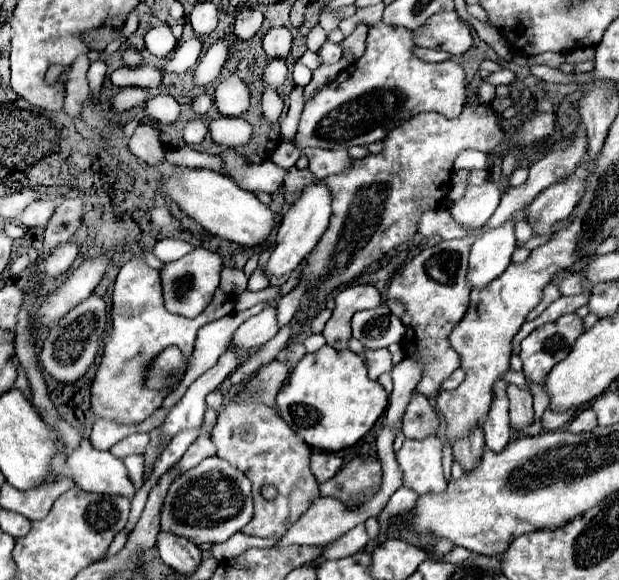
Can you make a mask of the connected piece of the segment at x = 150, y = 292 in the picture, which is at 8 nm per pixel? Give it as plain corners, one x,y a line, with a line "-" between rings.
130,258
120,268
118,278
114,282
114,290
112,290
112,310
110,310
112,328
104,344
102,362
92,380
92,390
90,390
92,412
100,418
106,418
118,424
140,424
156,408
162,406
164,398
176,390
178,380
182,378
182,374
178,374
174,386
168,386
166,390
150,390
146,386
146,374
154,358
166,346
178,346
184,358
188,358
192,354
196,330
232,312
234,312
234,296
218,288
210,306
198,318
190,320
190,318
170,314
164,308
164,300
162,300
160,272
150,268
142,258

